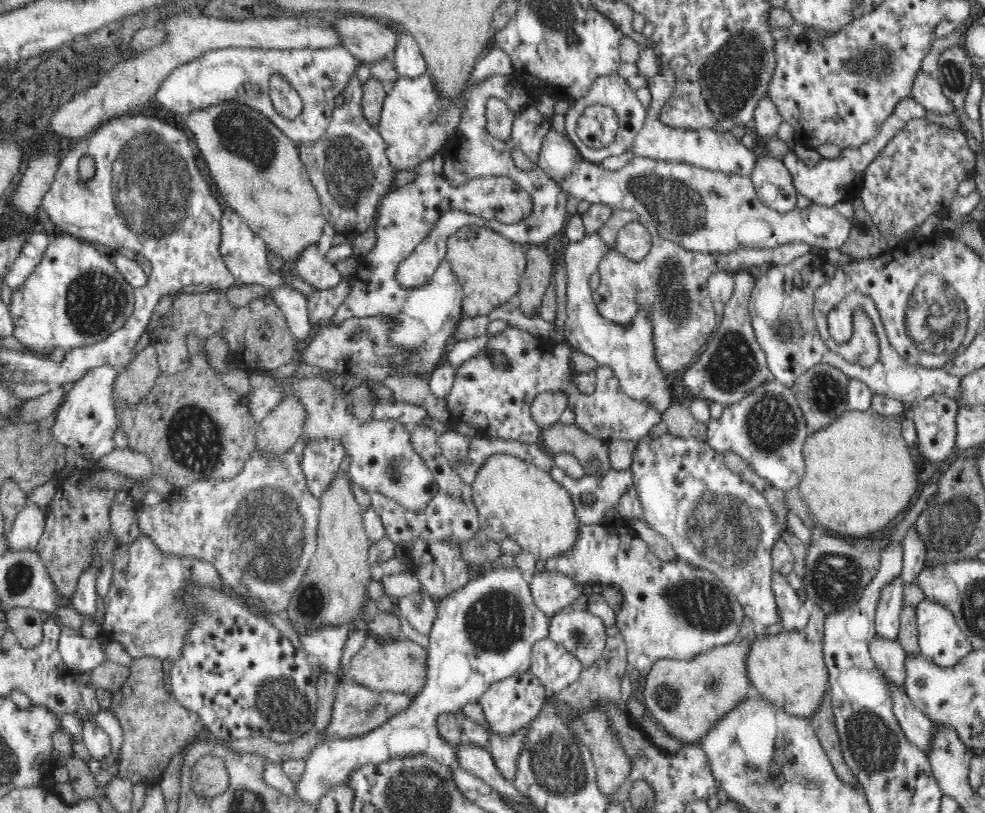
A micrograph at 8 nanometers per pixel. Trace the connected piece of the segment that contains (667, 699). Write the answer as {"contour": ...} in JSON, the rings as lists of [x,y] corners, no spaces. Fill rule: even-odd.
{"contour":[[[756,639],[735,640],[712,647],[686,660],[660,659],[643,681],[643,704],[647,714],[672,738],[698,744],[728,712],[755,693],[747,677],[747,654]]]}

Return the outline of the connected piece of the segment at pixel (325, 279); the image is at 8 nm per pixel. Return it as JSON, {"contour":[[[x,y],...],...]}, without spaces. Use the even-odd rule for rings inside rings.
{"contour":[[[316,244],[300,255],[293,273],[318,290],[324,291],[345,286],[335,265],[335,262],[327,261],[325,255],[320,252],[320,244]]]}

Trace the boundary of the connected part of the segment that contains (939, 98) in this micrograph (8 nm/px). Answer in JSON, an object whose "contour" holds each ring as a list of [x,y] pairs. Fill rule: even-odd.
{"contour":[[[922,69],[915,76],[911,94],[912,98],[927,110],[941,114],[954,112],[951,100],[948,100],[948,97],[942,92],[941,84],[932,74]]]}

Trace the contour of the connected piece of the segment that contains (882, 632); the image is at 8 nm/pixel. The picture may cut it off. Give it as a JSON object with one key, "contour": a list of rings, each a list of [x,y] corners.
{"contour":[[[901,577],[883,586],[875,612],[876,635],[882,639],[896,639],[900,628],[900,613],[906,606],[906,586]]]}

